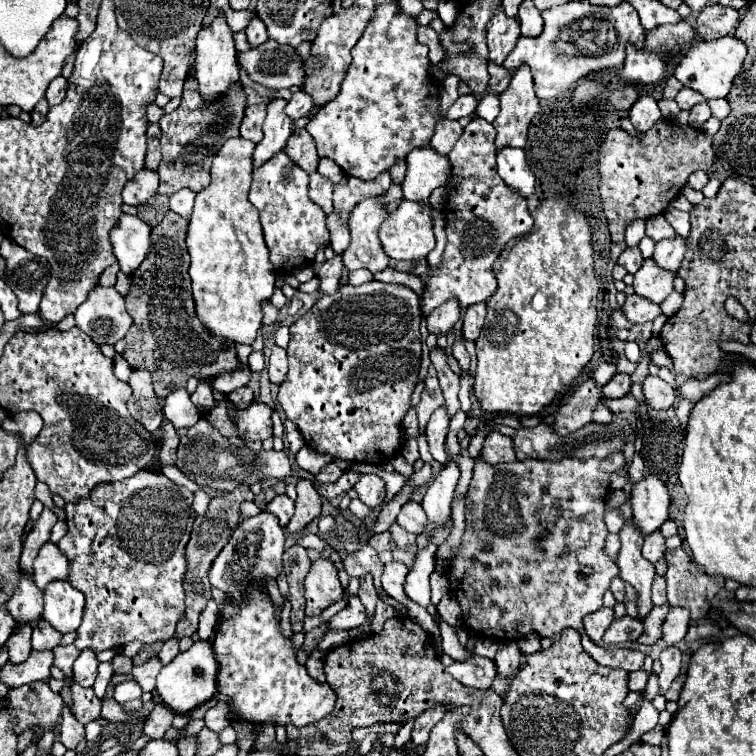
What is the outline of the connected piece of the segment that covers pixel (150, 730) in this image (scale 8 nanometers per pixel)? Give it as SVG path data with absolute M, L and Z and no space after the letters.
M157 703L144 724L144 734L148 734L150 738L164 738L174 715L175 713L170 708L162 703Z

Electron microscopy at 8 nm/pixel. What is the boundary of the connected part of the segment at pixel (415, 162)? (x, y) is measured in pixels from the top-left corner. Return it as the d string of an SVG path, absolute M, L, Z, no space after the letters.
M426 146L426 148L416 148L408 154L408 170L406 178L402 182L402 196L412 202L428 202L428 196L432 194L434 188L446 186L450 180L450 162L446 156L436 156L436 152Z

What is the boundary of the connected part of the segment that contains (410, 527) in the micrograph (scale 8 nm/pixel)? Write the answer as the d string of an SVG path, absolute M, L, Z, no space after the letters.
M406 502L396 518L396 522L408 530L408 532L414 532L414 534L420 534L426 526L426 514L424 514L424 508L418 504L418 502Z

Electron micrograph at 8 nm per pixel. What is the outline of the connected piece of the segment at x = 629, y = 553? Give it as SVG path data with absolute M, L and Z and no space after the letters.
M630 522L624 524L620 530L620 554L618 554L618 568L620 568L620 578L636 588L636 604L638 604L638 620L644 620L650 610L654 608L650 600L650 588L654 580L654 564L644 560L640 548L642 548L644 536L636 530L636 526Z

